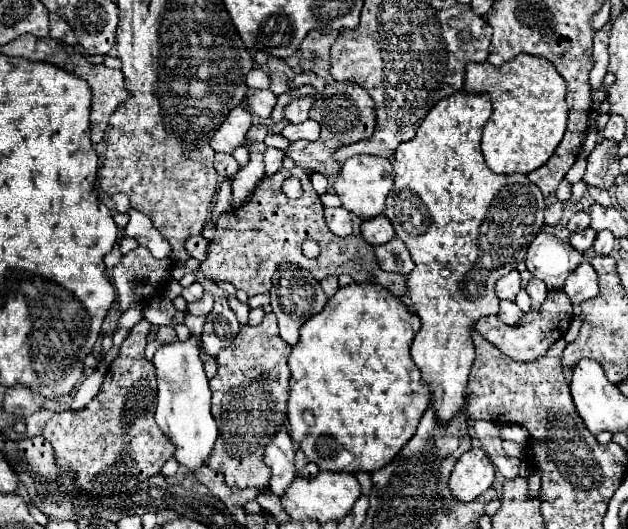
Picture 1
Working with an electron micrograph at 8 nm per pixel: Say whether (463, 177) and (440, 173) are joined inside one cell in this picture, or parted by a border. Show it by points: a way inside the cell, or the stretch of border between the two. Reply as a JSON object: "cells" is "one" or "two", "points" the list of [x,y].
{"cells":"one","points":[[451,174]]}

